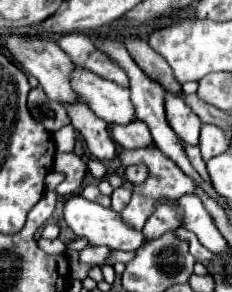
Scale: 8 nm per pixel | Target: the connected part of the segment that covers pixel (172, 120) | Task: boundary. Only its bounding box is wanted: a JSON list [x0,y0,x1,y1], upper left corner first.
[165,93,201,145]

